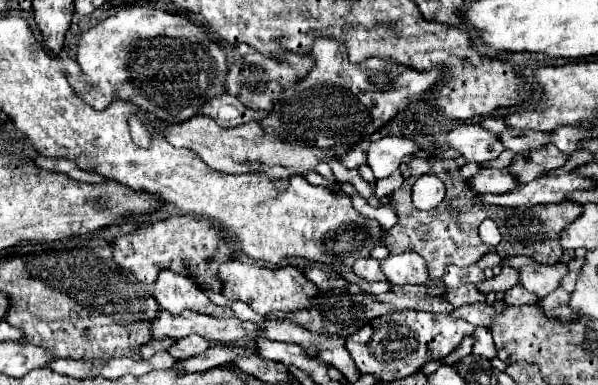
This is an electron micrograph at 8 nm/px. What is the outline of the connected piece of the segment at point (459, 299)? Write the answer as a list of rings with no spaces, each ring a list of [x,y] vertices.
[[[464,284],[462,288],[448,290],[448,292],[446,292],[446,300],[450,300],[450,304],[454,304],[456,308],[460,308],[460,306],[466,306],[466,304],[484,302],[486,296],[484,296],[476,286],[468,286],[468,284]]]

